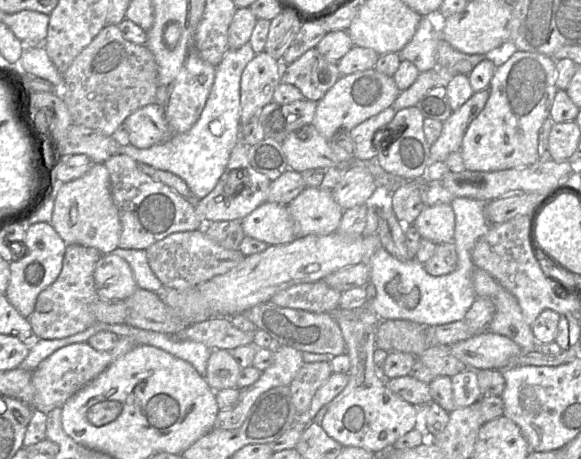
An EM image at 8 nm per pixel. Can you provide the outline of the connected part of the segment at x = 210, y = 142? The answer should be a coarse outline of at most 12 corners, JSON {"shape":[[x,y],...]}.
{"shape":[[249,42],[216,66],[196,123],[137,163],[183,179],[196,200],[217,185],[239,140]]}

